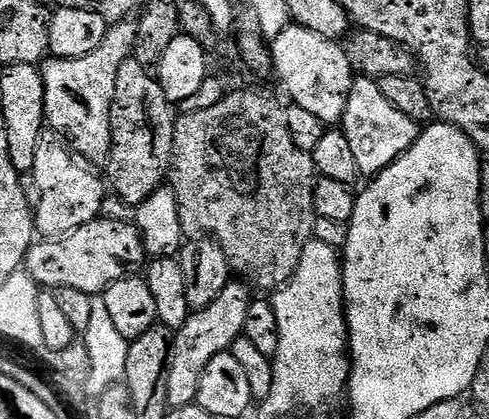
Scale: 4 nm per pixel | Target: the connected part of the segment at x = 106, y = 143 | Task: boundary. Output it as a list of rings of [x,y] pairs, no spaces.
[[[125,20],[109,25],[104,44],[90,52],[90,56],[81,58],[52,56],[43,63],[47,125],[61,130],[69,138],[67,141],[71,149],[77,150],[79,154],[85,154],[87,158],[99,160],[103,154],[104,157],[111,155],[118,72],[124,62],[133,57],[137,42],[137,23]]]

